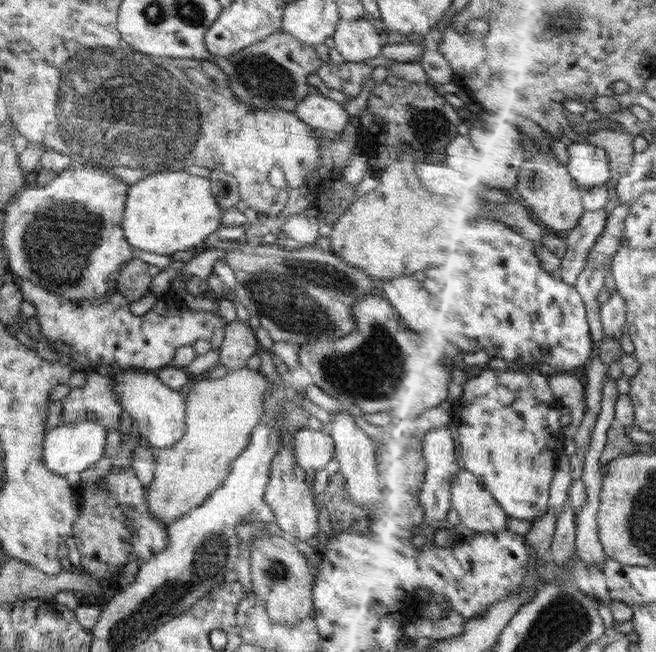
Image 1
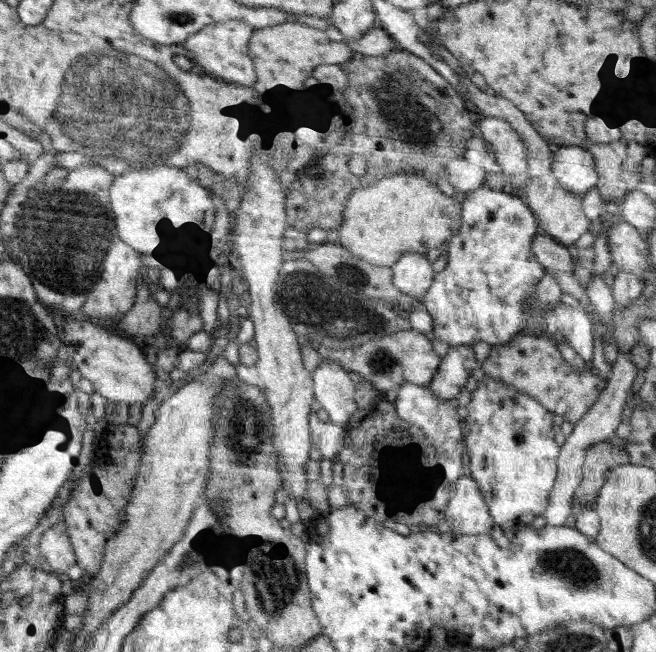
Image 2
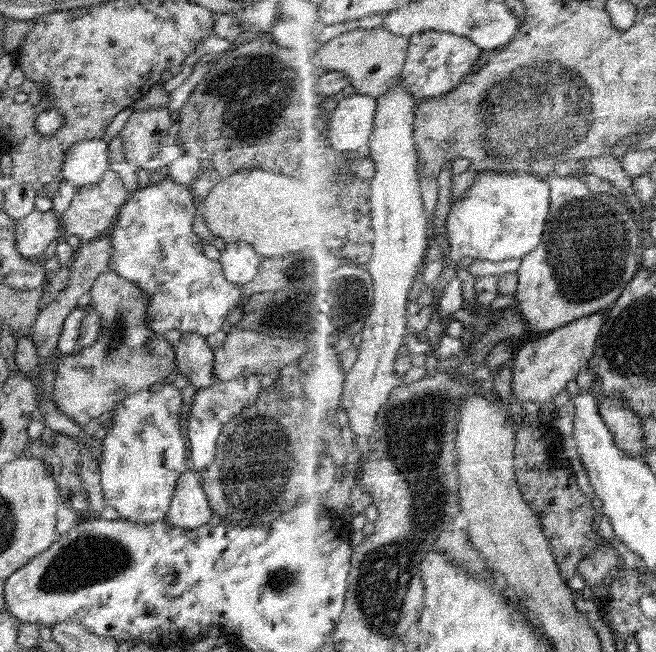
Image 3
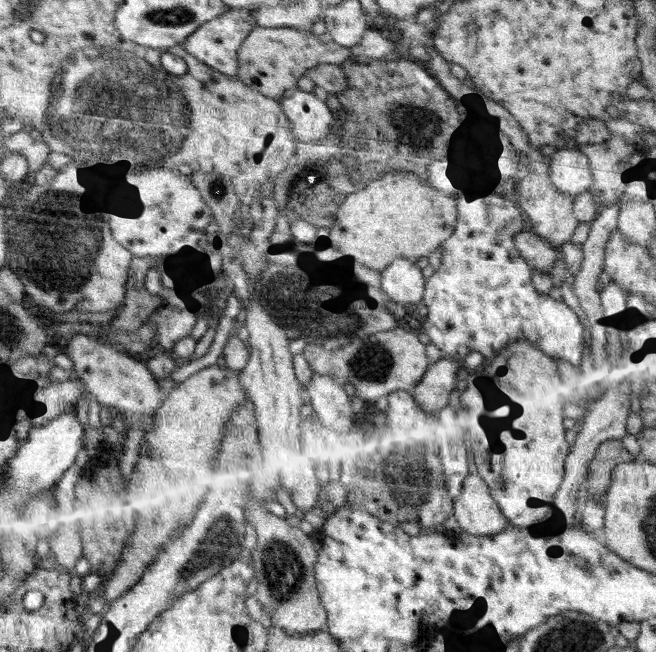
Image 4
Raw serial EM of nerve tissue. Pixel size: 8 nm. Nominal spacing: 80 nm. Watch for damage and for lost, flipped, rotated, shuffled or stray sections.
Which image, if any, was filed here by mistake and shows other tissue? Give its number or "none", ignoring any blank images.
none

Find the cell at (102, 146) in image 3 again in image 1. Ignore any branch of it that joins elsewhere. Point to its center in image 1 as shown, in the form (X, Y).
(589, 167)

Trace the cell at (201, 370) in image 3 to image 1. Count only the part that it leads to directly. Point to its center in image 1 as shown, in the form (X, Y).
(428, 390)

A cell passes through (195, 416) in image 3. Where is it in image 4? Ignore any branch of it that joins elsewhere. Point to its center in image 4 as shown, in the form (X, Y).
(404, 417)

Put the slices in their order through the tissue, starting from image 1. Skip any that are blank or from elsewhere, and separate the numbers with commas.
1, 4, 2, 3

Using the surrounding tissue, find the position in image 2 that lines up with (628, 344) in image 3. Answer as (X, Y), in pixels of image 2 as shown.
(27, 338)

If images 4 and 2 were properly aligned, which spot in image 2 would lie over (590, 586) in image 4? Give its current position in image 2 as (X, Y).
(582, 588)

